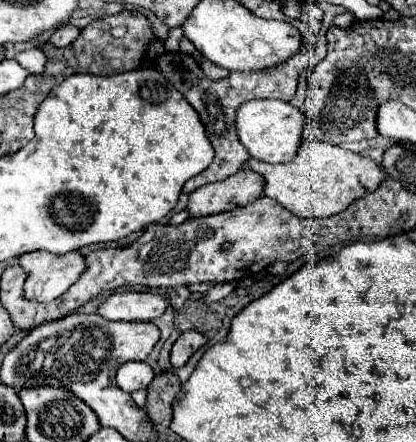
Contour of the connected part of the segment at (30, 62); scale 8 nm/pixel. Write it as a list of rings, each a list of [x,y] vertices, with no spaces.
[[[33,48],[22,51],[16,61],[20,61],[20,65],[24,69],[28,69],[30,73],[42,73],[44,71],[44,53],[40,53],[40,49]]]

